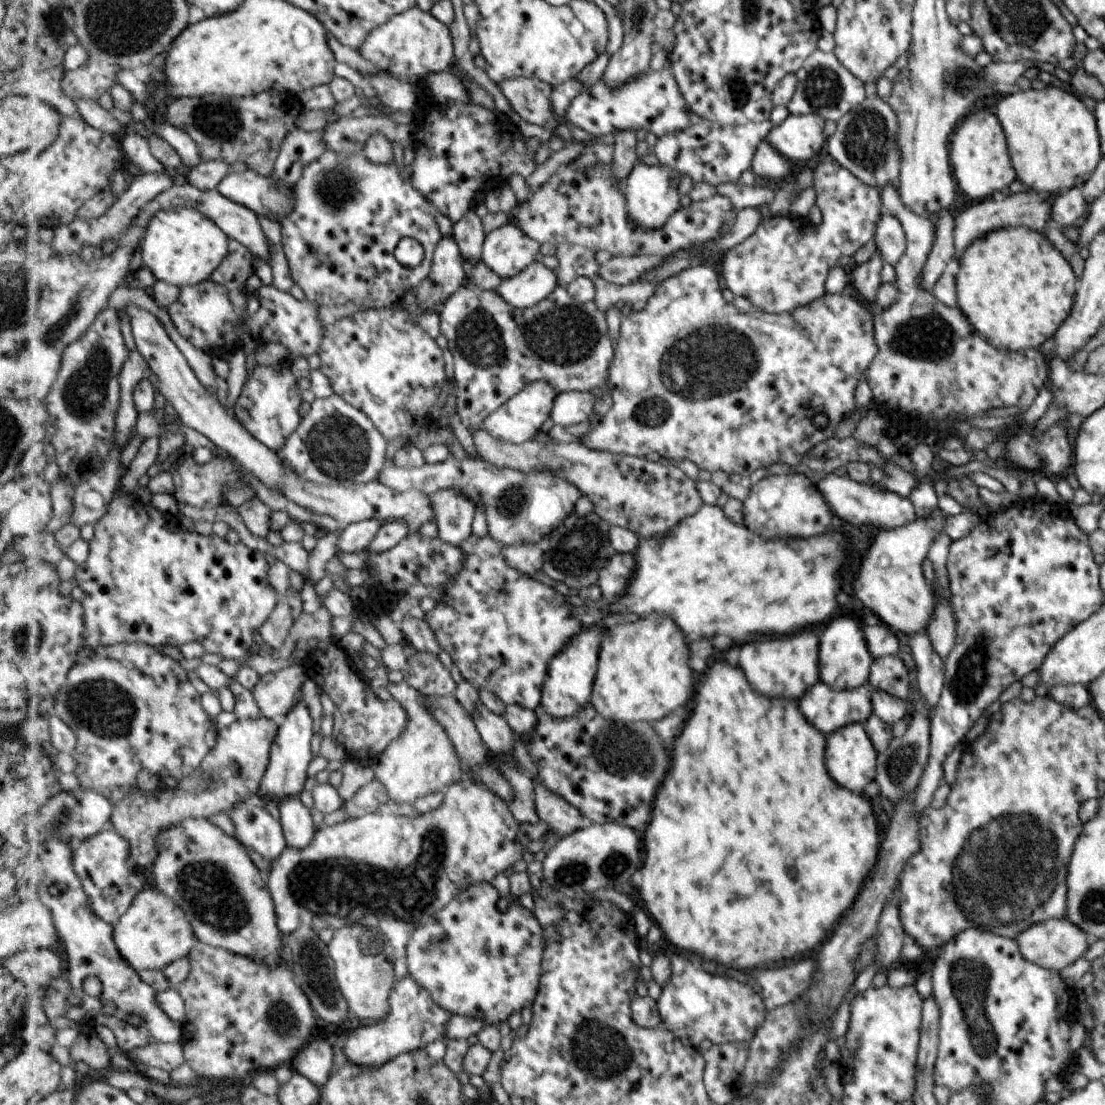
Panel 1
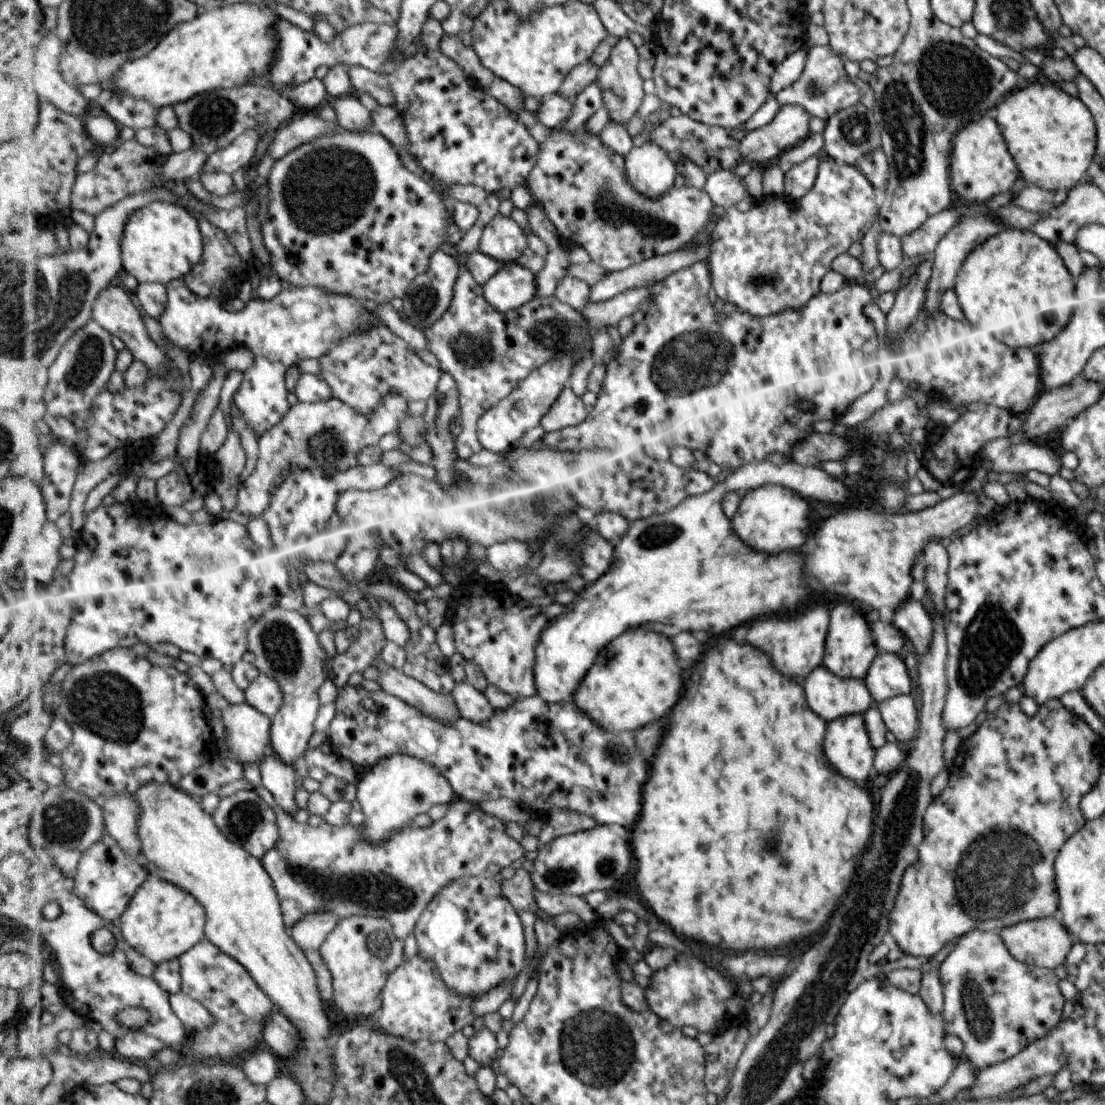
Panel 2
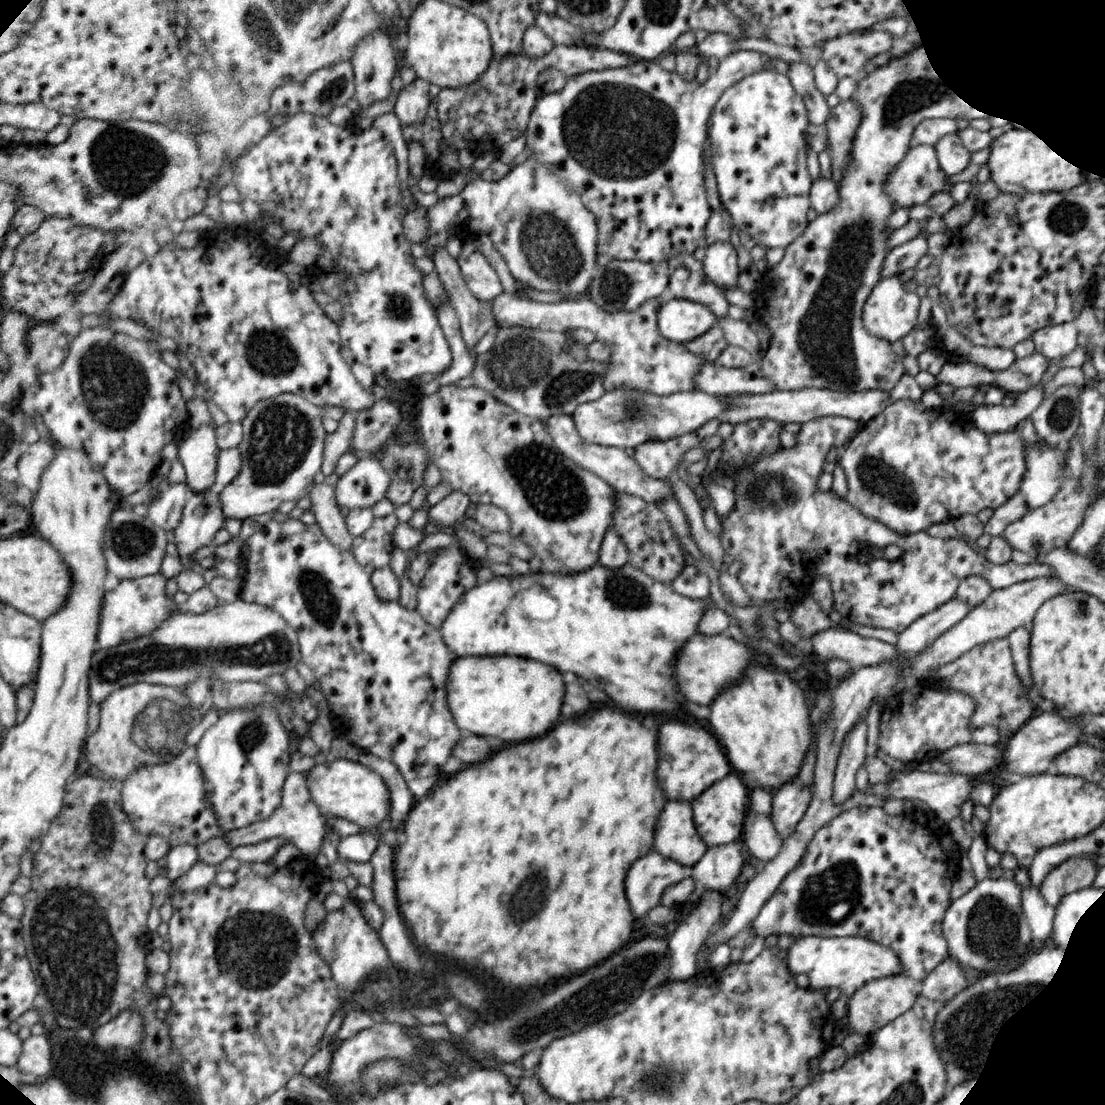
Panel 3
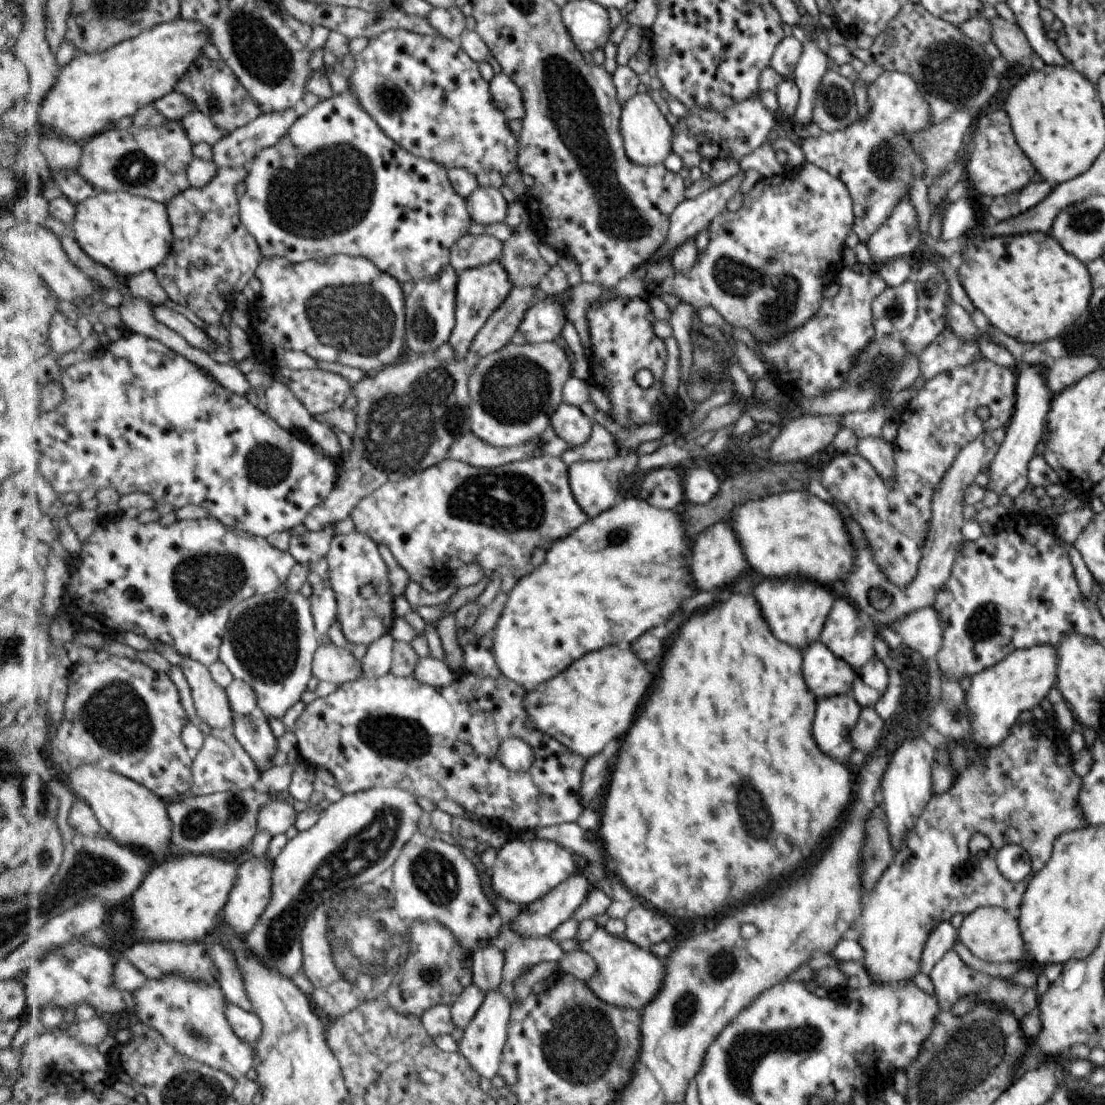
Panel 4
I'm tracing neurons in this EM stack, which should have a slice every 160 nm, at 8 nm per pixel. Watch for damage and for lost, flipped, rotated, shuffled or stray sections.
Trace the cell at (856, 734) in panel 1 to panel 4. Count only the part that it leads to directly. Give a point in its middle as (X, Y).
(836, 715)

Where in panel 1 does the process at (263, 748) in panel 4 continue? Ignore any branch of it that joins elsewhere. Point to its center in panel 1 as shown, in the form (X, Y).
(300, 828)

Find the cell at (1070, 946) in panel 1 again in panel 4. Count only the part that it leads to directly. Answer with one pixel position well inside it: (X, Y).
(991, 935)

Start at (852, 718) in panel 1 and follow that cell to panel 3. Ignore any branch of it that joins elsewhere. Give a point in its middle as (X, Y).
(675, 838)

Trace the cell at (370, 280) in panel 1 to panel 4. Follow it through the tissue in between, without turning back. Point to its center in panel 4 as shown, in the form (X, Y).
(337, 183)

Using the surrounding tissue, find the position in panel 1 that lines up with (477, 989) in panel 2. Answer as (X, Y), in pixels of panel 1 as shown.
(473, 990)

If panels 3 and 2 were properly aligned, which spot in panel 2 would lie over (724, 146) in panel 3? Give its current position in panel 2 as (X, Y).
(413, 134)

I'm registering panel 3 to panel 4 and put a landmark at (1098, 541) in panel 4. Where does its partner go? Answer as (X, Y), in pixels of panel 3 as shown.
(973, 900)

